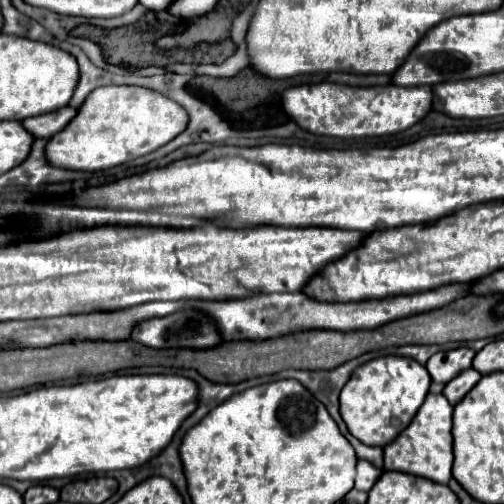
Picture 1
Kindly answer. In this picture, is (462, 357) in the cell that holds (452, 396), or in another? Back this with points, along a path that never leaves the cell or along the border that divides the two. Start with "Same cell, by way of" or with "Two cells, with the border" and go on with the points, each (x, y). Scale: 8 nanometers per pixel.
Two cells, with the border (445, 384), (452, 381), (452, 379), (454, 379), (454, 377), (457, 377), (461, 372), (464, 372), (466, 369), (472, 367)

